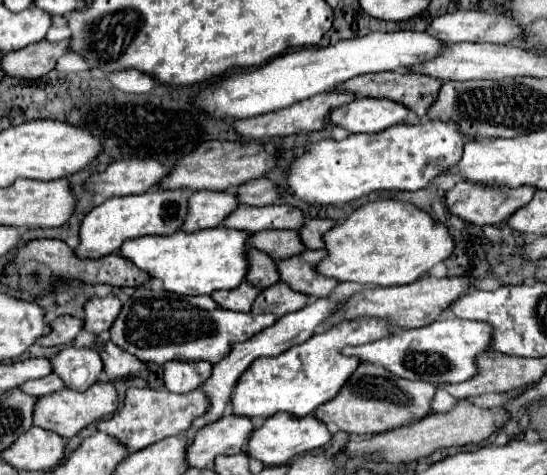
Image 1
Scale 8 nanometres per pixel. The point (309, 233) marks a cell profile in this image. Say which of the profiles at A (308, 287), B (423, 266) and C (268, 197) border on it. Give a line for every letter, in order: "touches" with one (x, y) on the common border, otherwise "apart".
A: touches (314, 249)
B: touches (324, 233)
C: apart

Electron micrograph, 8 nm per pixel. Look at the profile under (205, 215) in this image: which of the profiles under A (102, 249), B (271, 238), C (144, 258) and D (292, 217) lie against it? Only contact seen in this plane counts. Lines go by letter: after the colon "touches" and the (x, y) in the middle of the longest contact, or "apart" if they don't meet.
A: touches (186, 211)
B: apart
C: touches (200, 229)
D: touches (229, 213)

